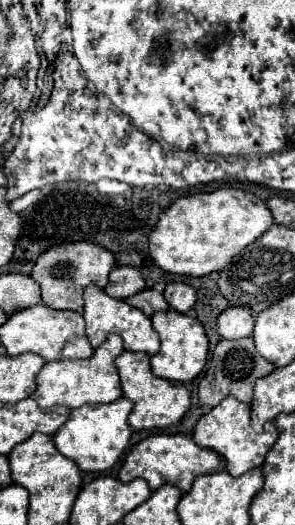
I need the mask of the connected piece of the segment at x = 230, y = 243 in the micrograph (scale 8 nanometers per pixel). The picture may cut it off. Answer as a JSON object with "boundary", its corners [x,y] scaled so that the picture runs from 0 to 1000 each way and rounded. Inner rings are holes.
{"boundary":[[[756,354],[715,370],[654,370],[593,381],[505,446],[505,484],[553,518],[695,526],[756,514],[790,488],[864,461],[925,427],[892,381],[824,362]]]}

